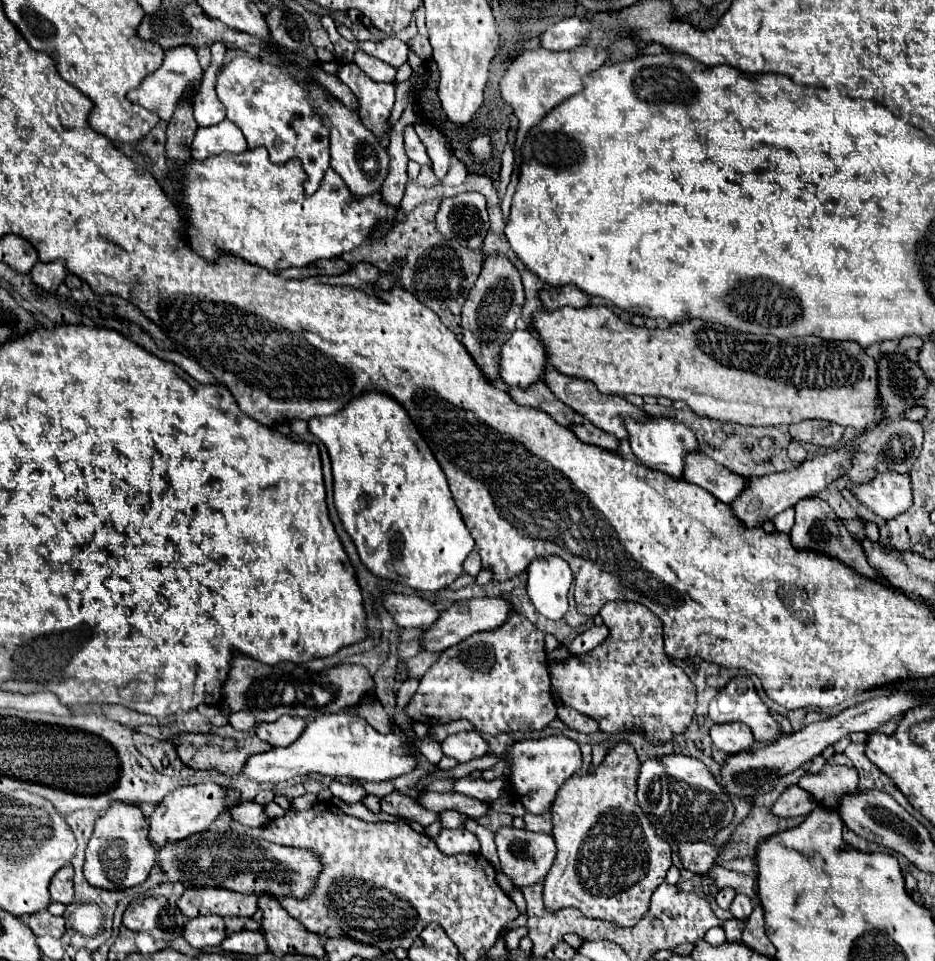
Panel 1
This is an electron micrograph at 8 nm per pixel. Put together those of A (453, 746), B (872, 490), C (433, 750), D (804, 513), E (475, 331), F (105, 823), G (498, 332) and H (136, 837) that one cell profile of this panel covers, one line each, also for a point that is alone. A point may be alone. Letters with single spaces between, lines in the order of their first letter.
A
B
C
D
E G
F H

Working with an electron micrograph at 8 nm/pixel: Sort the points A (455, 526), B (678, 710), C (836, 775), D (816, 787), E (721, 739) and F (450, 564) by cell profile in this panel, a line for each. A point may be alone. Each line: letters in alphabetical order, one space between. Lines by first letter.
A F
B
C D
E

